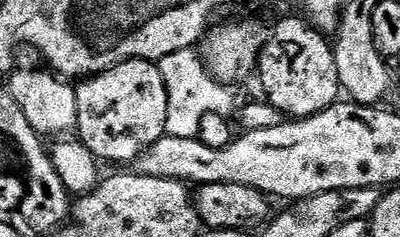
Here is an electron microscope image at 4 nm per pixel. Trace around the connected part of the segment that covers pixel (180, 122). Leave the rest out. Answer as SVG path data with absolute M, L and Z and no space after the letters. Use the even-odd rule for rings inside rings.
M197 50L172 53L160 60L160 66L164 85L168 89L166 134L196 139L200 133L200 121L204 121L208 113L229 116L235 110L236 102L234 103L234 95L230 92L233 90L214 78L214 74L206 68Z

